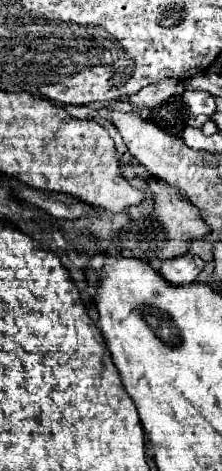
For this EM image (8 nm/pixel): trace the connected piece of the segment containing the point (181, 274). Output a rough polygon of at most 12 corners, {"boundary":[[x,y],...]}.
{"boundary":[[200,257],[164,261],[158,273],[170,285],[188,285],[204,269]]}

